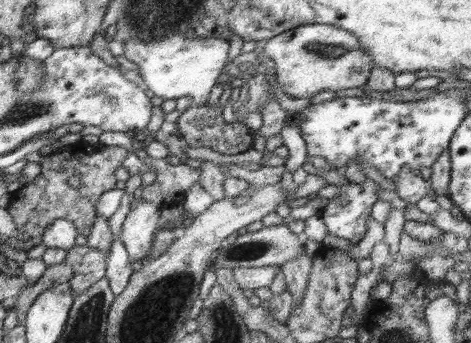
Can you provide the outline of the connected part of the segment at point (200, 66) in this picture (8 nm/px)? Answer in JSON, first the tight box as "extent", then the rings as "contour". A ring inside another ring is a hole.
{"extent":[124,31,232,106],"contour":[[[173,31],[167,33],[166,37],[153,39],[148,43],[140,39],[128,39],[124,45],[124,57],[138,65],[137,72],[144,79],[145,89],[150,89],[156,97],[164,100],[192,97],[194,105],[204,106],[212,87],[220,83],[224,67],[232,63],[230,41],[232,38],[187,36]]]}

